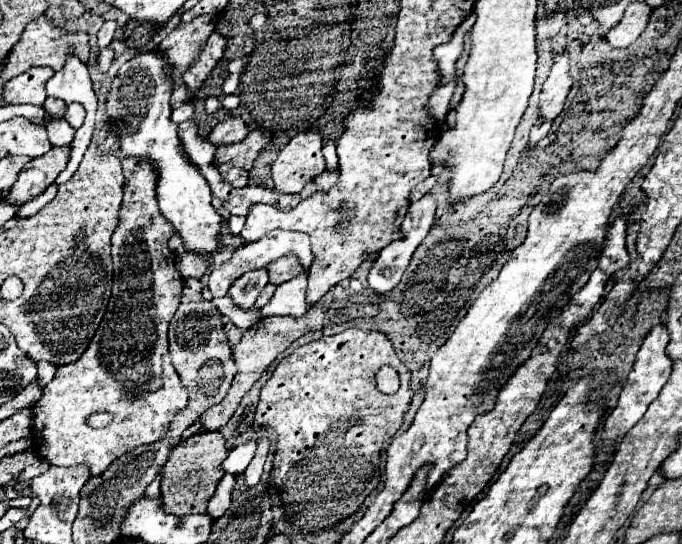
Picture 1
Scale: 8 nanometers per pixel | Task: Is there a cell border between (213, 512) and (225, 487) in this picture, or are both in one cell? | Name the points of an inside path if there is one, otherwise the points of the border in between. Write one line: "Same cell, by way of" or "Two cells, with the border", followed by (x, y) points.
Same cell, by way of (223, 502)

